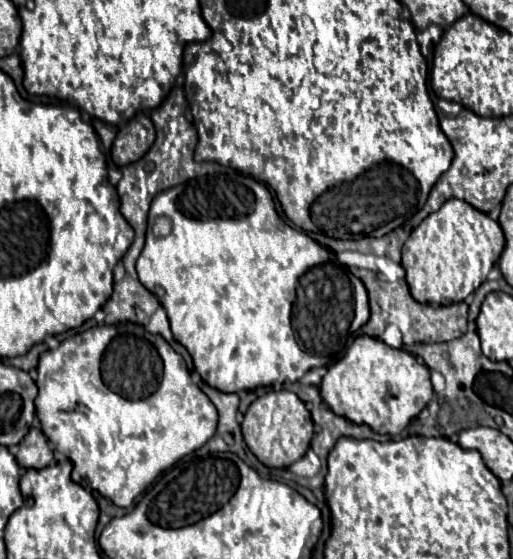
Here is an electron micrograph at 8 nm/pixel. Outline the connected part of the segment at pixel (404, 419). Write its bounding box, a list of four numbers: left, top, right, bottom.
[320,336,434,434]

